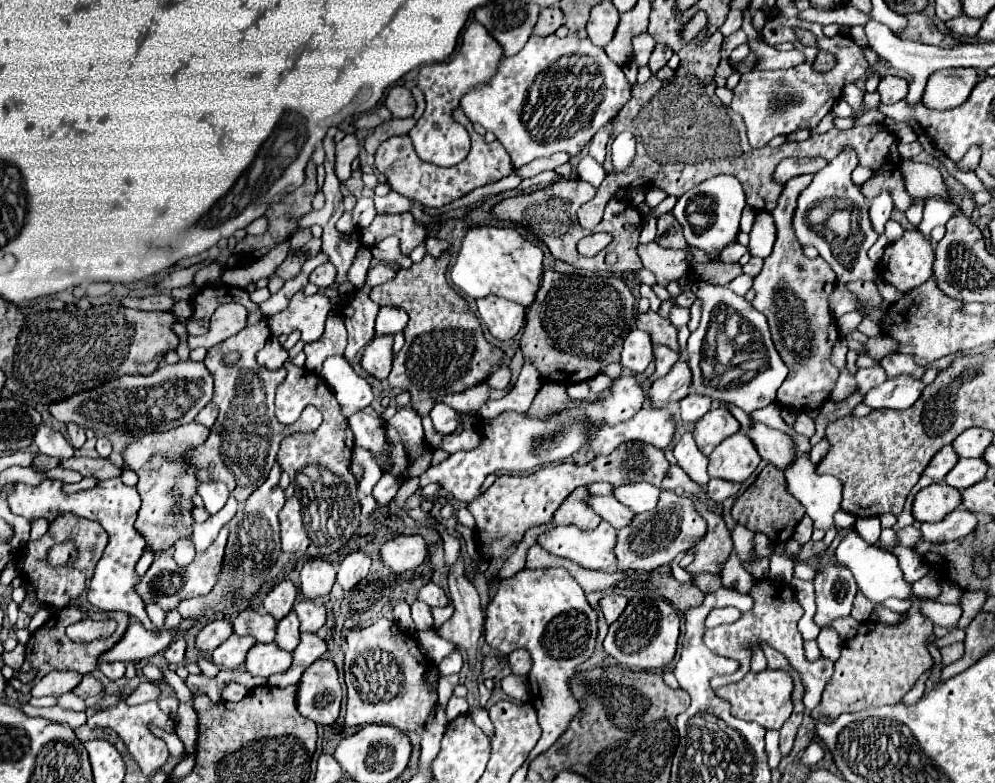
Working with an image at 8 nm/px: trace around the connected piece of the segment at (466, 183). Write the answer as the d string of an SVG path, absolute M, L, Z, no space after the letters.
M457 108L457 110L453 112L453 118L455 118L459 124L463 124L463 126L467 128L469 136L471 136L471 152L469 152L467 158L465 158L463 162L459 162L457 166L439 168L439 166L435 166L435 164L423 162L423 160L415 154L413 144L409 142L409 136L393 136L393 138L385 140L385 142L377 148L377 152L375 152L375 168L387 178L389 186L391 186L395 192L399 192L399 194L403 194L403 196L407 196L407 198L411 198L411 200L415 200L415 202L421 202L421 204L425 204L425 206L429 206L429 208L441 208L441 206L445 206L445 204L449 204L449 202L461 198L463 194L471 192L473 188L485 186L485 184L495 182L495 180L501 180L501 178L505 178L505 176L509 176L509 174L513 172L511 158L509 158L509 154L505 152L505 148L503 148L497 140L491 142L491 144L487 144L485 138L479 136L479 134L473 130L471 122L467 120L467 116L463 114L461 108Z

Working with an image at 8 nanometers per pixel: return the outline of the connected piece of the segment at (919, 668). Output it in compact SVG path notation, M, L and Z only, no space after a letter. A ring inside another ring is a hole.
M909 608L907 620L897 626L861 622L857 636L841 648L841 658L835 662L835 672L825 686L823 700L811 712L813 720L821 716L837 718L845 712L861 712L865 708L897 704L897 700L901 700L915 686L921 674L933 666L933 658L929 656L929 638L940 649L949 644L963 643L965 637L965 630L955 629L943 638L935 638L933 626L917 612L917 608Z

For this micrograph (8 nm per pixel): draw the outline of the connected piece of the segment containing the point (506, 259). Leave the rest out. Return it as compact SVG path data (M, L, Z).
M473 228L461 244L461 252L451 268L453 284L471 298L485 298L489 294L503 296L529 308L541 288L543 250L521 238L511 228Z

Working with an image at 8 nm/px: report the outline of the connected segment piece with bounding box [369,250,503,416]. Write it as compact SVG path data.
M449 250L439 258L427 254L419 264L401 268L393 280L373 286L369 294L379 306L397 306L409 314L407 328L403 330L405 346L395 356L387 382L391 388L401 388L411 394L411 406L419 416L429 416L439 396L463 392L485 382L491 368L503 358L503 350L485 340L469 304L449 286L445 278L449 260Z

